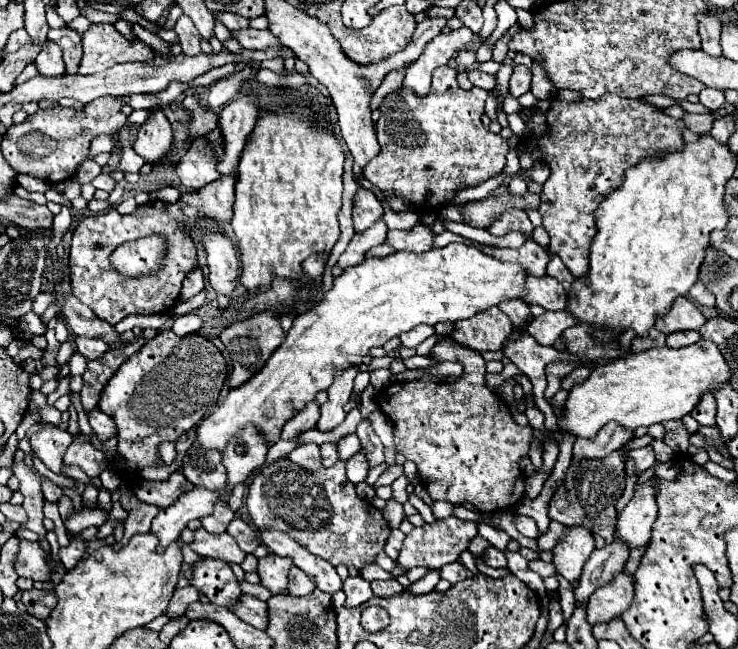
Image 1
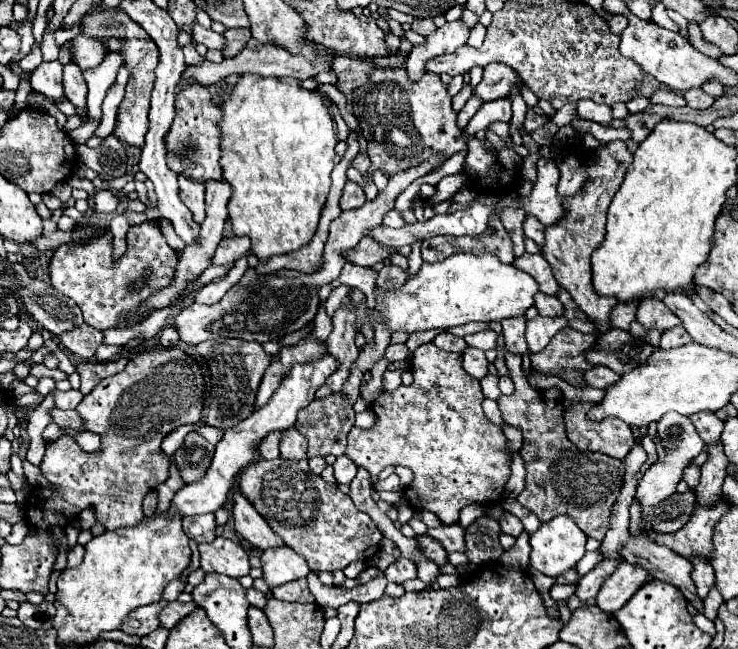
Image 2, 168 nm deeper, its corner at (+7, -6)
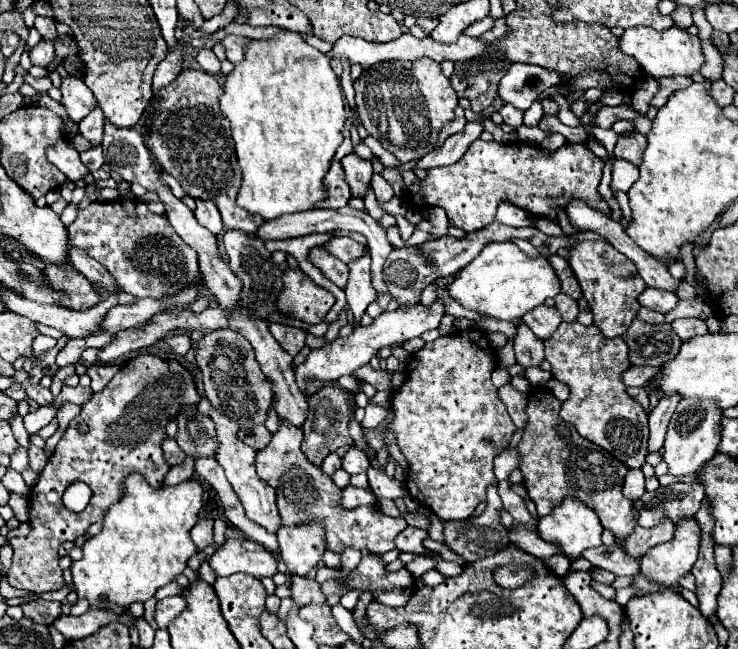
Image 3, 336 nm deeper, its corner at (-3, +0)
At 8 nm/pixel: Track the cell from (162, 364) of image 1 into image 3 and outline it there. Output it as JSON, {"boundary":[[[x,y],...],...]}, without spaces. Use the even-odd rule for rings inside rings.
{"boundary":[[[142,354],[134,360],[130,360],[126,366],[118,370],[118,374],[108,382],[108,386],[94,394],[84,406],[82,412],[76,420],[70,422],[68,430],[60,438],[54,454],[48,458],[46,468],[40,472],[36,486],[30,492],[30,526],[32,532],[26,538],[10,538],[10,546],[14,550],[12,556],[12,566],[8,570],[8,582],[14,588],[30,590],[30,592],[48,592],[48,590],[60,590],[64,586],[62,570],[58,566],[58,548],[66,540],[76,540],[78,536],[84,536],[88,526],[94,522],[102,522],[106,512],[110,510],[112,504],[120,502],[124,496],[124,478],[130,474],[140,474],[150,482],[152,488],[160,488],[164,476],[168,474],[170,466],[164,460],[162,454],[162,440],[166,438],[166,424],[184,408],[190,404],[198,404],[200,394],[196,388],[196,380],[192,372],[182,366],[178,360],[162,360],[152,354]],[[88,424],[88,432],[80,432],[78,426]],[[74,480],[82,480],[90,486],[92,490],[92,500],[88,506],[78,514],[68,510],[62,504],[62,492],[66,486]]]}

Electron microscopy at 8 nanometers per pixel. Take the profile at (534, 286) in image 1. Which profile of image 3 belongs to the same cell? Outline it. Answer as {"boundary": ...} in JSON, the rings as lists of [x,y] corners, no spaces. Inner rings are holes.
{"boundary":[[[560,292],[560,294],[554,298],[554,302],[556,302],[556,308],[558,308],[558,312],[562,314],[562,318],[564,318],[566,322],[576,320],[576,314],[578,314],[578,304],[576,304],[576,300],[574,300],[574,298],[564,296],[564,294]]]}

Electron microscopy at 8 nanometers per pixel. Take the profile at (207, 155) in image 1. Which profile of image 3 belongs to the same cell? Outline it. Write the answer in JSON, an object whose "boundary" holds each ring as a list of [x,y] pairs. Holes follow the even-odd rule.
{"boundary":[[[196,200],[196,210],[194,210],[194,214],[196,214],[196,220],[204,226],[204,228],[208,228],[212,234],[222,234],[224,232],[224,226],[222,226],[222,218],[220,218],[220,212],[218,212],[218,208],[216,208],[216,204],[214,202],[210,202],[210,200]]]}

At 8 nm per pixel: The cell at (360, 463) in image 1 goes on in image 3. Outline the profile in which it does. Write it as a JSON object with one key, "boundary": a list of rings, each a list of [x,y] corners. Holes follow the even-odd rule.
{"boundary":[[[350,450],[344,458],[342,458],[342,468],[348,472],[348,474],[360,474],[360,472],[366,472],[370,468],[370,464],[364,464],[366,458],[362,452],[358,450]]]}

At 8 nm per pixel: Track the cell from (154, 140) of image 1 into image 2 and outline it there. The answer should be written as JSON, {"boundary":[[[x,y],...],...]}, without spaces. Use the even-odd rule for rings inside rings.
{"boundary":[[[92,4],[92,8],[82,16],[82,36],[98,38],[106,46],[108,52],[120,52],[124,56],[124,66],[130,72],[124,100],[118,106],[114,136],[130,146],[142,148],[146,128],[148,128],[148,110],[150,110],[150,88],[154,88],[154,68],[158,66],[158,48],[154,40],[120,8],[102,8],[100,4]]]}

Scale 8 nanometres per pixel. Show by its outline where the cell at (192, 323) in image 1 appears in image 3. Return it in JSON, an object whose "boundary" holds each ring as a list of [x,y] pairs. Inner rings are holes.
{"boundary":[[[174,334],[174,336],[168,336],[166,342],[170,344],[176,356],[184,356],[190,350],[190,334]]]}

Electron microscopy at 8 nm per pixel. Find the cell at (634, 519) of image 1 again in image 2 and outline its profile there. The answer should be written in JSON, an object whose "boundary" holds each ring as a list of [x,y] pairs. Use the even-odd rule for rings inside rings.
{"boundary":[[[666,414],[666,416],[662,416],[662,420],[658,420],[658,436],[660,436],[662,448],[666,450],[666,456],[660,458],[656,464],[652,464],[652,466],[646,470],[646,474],[644,474],[644,478],[640,480],[640,484],[638,484],[636,500],[642,504],[642,508],[656,506],[656,504],[662,502],[664,498],[672,496],[672,494],[676,492],[678,482],[682,480],[684,470],[686,470],[686,468],[692,464],[692,460],[704,450],[702,438],[698,436],[694,424],[690,422],[690,418],[680,416],[680,414]]]}

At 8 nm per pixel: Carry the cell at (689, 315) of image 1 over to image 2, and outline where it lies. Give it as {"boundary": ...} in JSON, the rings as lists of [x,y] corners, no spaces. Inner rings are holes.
{"boundary":[[[646,298],[646,300],[640,300],[638,304],[638,314],[636,314],[636,322],[640,322],[642,326],[646,328],[660,328],[660,330],[666,330],[666,328],[674,328],[680,324],[678,316],[674,316],[674,312],[670,312],[666,308],[666,304],[662,304],[660,300],[652,300],[652,298]]]}

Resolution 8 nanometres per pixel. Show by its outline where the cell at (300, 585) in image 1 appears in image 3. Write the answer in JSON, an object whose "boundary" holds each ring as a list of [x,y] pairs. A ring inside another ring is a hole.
{"boundary":[[[290,576],[290,596],[298,606],[326,602],[326,594],[320,590],[320,584],[302,576]]]}

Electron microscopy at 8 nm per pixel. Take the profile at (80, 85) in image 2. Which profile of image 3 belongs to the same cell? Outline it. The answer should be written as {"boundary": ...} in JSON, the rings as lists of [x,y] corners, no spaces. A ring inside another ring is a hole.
{"boundary":[[[96,104],[96,110],[92,110],[92,114],[88,114],[88,118],[82,118],[82,122],[80,122],[80,134],[86,140],[90,140],[92,144],[100,144],[102,142],[104,114],[102,114],[98,104]]]}

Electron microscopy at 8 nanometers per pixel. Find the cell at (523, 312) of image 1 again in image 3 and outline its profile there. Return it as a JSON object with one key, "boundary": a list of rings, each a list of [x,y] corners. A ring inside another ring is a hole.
{"boundary":[[[518,322],[514,352],[520,366],[538,366],[544,360],[544,342],[536,338],[536,334],[532,334],[524,322]]]}

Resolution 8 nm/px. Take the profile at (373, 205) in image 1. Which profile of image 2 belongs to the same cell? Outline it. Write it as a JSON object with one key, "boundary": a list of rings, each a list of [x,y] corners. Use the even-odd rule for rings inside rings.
{"boundary":[[[346,180],[346,186],[342,188],[342,196],[340,196],[340,208],[354,210],[354,208],[360,208],[364,202],[366,202],[366,196],[362,186],[358,182]]]}

